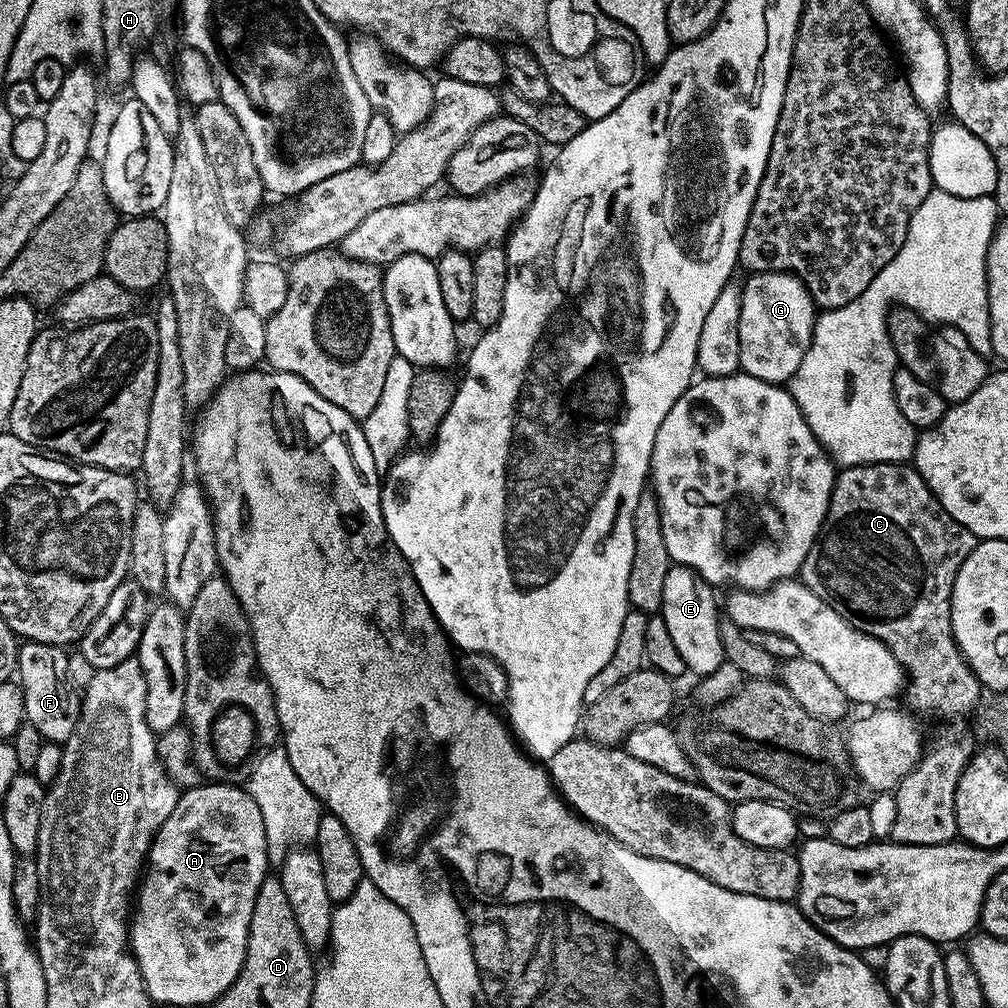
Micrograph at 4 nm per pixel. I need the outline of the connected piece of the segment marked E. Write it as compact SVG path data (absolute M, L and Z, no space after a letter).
M673 564L671 570L666 574L666 587L662 589L662 606L659 615L664 617L666 630L670 630L670 639L682 654L682 662L689 673L693 672L696 678L703 678L714 674L718 666L726 661L723 652L722 638L720 637L719 624L722 617L721 609L716 609L716 596L713 585L708 584L695 570L688 568L685 564Z

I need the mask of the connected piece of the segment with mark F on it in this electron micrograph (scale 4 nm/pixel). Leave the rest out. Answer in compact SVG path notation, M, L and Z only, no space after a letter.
M28 642L18 652L18 683L24 695L24 719L44 736L45 741L58 745L70 738L80 717L81 697L66 679L68 658L69 653L59 644Z

